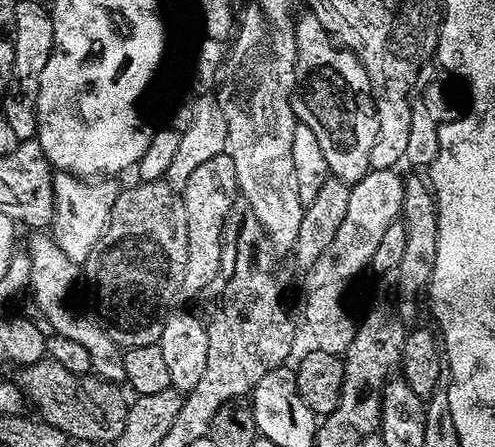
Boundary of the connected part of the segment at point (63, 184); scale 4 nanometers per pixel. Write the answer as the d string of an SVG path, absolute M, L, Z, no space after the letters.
M63 171L55 172L52 181L57 208L62 211L66 208L68 211L67 217L62 221L65 231L55 232L55 241L72 261L85 264L93 256L101 235L104 234L105 227L112 217L113 208L122 188L121 182L118 183L119 180L114 177L87 181Z

